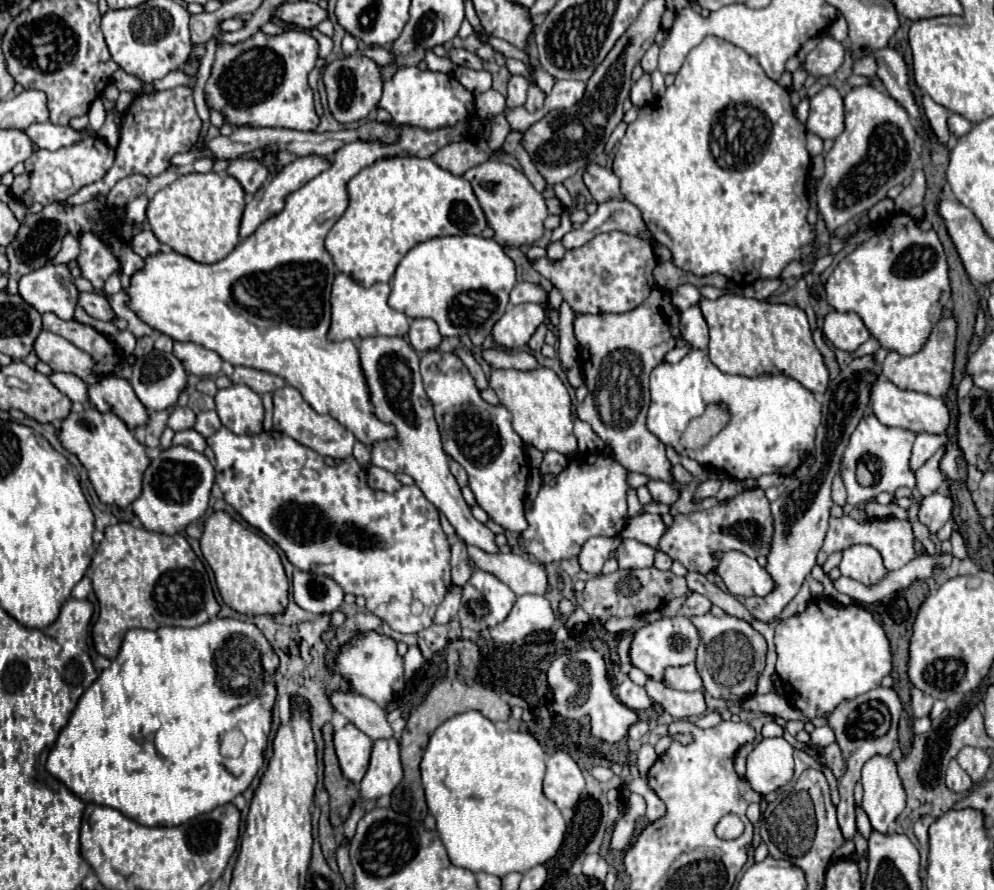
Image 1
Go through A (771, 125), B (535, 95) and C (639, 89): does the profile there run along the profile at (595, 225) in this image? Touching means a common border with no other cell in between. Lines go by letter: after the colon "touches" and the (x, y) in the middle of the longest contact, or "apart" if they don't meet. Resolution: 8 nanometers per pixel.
A: touches (640, 214)
B: apart
C: apart

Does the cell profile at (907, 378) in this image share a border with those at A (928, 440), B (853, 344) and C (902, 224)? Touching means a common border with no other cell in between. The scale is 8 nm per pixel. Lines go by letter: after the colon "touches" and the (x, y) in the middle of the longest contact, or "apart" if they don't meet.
A: apart
B: apart
C: touches (925, 340)

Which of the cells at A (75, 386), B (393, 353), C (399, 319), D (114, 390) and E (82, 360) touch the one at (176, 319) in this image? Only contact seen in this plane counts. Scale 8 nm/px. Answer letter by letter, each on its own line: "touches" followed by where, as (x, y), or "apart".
A: apart
B: touches (371, 401)
C: touches (331, 316)
D: apart
E: apart

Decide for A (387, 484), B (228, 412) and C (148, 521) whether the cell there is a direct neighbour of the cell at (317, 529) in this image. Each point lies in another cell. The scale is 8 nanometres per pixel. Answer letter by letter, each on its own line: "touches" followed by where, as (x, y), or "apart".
A: touches (379, 489)
B: touches (240, 434)
C: touches (214, 473)

